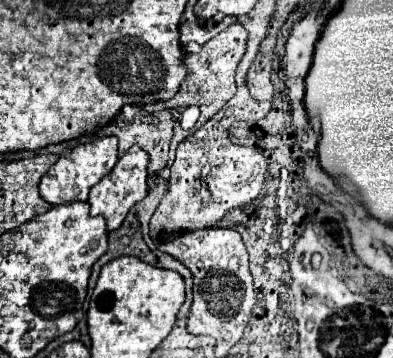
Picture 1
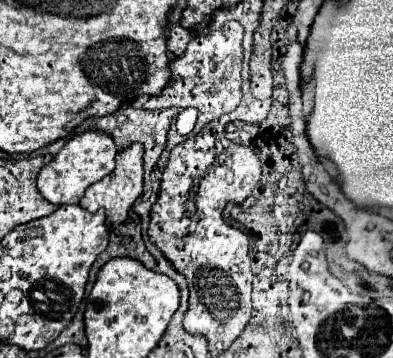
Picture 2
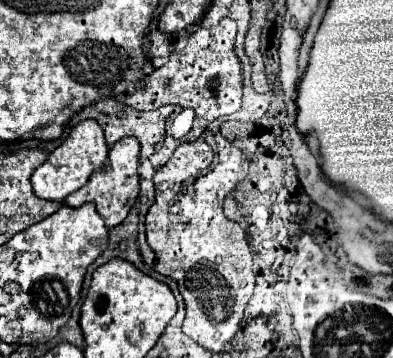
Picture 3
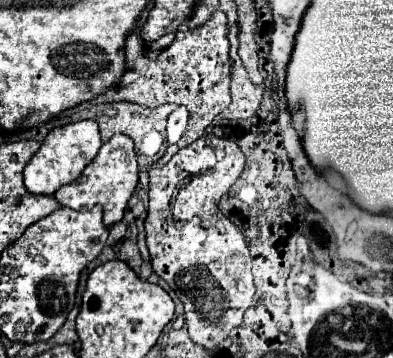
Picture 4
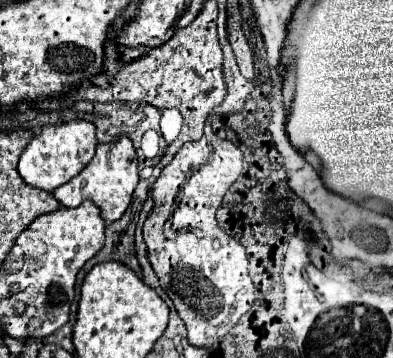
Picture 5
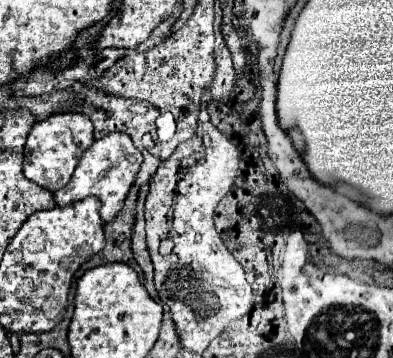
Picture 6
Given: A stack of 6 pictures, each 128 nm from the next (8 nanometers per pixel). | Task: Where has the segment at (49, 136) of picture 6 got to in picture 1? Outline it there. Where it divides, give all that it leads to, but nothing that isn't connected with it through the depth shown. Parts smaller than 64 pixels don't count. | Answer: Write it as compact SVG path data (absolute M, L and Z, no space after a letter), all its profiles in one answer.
M106 136L106 138L92 140L88 144L78 144L66 156L60 156L58 162L40 180L42 198L46 202L50 202L52 206L70 204L76 200L86 200L90 188L114 168L116 160L118 160L116 142L118 142L116 136Z

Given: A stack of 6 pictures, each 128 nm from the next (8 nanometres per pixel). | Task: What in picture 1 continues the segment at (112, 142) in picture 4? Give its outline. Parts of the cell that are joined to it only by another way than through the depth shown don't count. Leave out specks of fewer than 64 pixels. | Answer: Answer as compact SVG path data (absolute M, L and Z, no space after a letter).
M132 146L112 168L112 172L108 176L104 176L98 184L92 186L90 190L90 214L98 216L102 214L108 222L108 230L116 230L120 228L120 224L124 222L128 210L146 198L148 194L148 184L146 184L146 166L148 166L148 154L140 148L140 146Z

